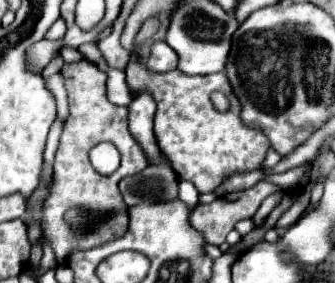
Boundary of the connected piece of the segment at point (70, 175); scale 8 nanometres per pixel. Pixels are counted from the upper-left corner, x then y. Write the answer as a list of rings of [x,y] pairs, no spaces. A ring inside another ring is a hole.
[[[89,60],[65,62],[61,68],[61,76],[65,80],[69,100],[69,118],[63,124],[63,134],[59,140],[59,150],[53,166],[53,184],[51,194],[43,204],[43,236],[51,244],[55,258],[59,264],[67,260],[75,250],[89,250],[93,246],[103,244],[105,240],[113,240],[121,236],[127,228],[127,206],[119,194],[119,180],[125,176],[135,176],[137,172],[149,166],[149,158],[129,132],[129,108],[115,106],[107,100],[107,72],[91,64]],[[99,142],[113,142],[121,154],[121,166],[109,174],[101,176],[93,170],[89,162],[89,150]],[[71,208],[81,208],[95,216],[111,216],[111,220],[101,222],[93,230],[75,230],[67,220],[65,212]]]

